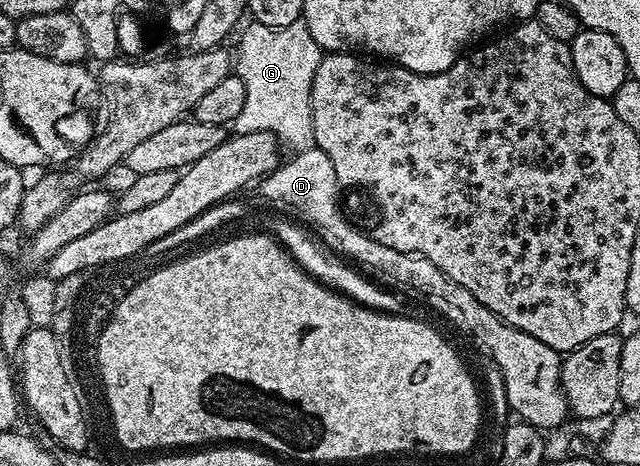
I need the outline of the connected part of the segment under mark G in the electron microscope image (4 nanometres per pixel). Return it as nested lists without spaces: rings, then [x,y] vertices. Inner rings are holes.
[[[299,20],[284,28],[268,28],[264,24],[251,21],[250,26],[243,25],[242,39],[236,50],[236,73],[244,80],[246,96],[244,108],[240,116],[232,124],[237,133],[270,132],[274,133],[283,147],[291,146],[291,151],[297,152],[314,146],[314,129],[312,128],[312,108],[310,93],[312,80],[316,76],[316,68],[322,62],[324,52],[312,40],[312,32],[308,32],[306,23]]]

